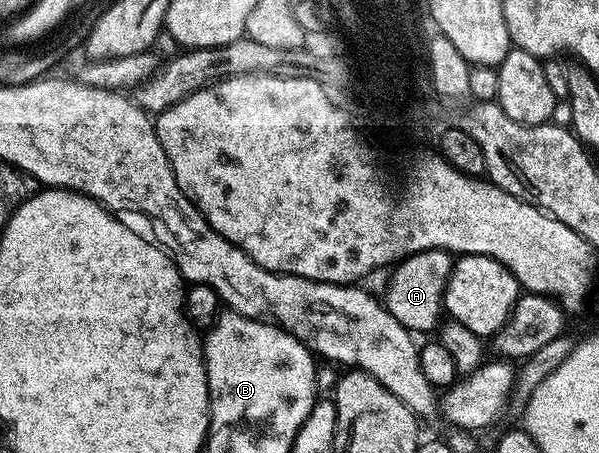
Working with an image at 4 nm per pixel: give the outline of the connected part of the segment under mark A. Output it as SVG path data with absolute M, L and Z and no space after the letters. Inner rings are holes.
M442 248L416 252L400 261L392 269L393 277L385 288L385 296L383 295L385 309L389 311L391 318L395 318L395 322L399 322L413 334L429 332L433 327L434 331L443 316L445 283L449 281L453 262L454 257Z

